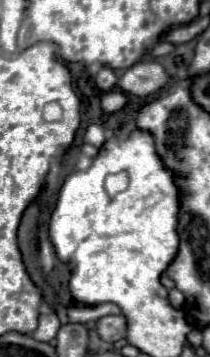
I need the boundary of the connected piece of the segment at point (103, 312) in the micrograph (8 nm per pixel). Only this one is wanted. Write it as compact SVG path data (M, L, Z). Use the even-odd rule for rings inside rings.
M104 303L97 306L84 306L81 313L67 313L69 323L86 324L103 316L121 314L120 308L113 303Z

